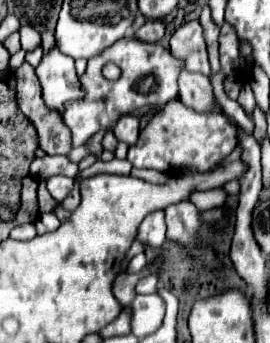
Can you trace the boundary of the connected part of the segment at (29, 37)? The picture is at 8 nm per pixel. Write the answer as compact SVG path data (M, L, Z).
M28 25L20 27L20 37L22 37L22 49L26 49L26 51L30 51L32 47L38 47L38 43L40 43L40 33Z

